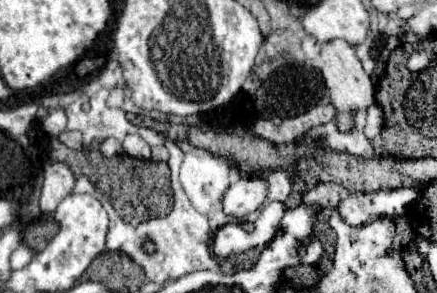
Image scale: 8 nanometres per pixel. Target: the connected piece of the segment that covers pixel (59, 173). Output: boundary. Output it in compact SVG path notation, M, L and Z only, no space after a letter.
M52 161L44 167L44 187L40 193L40 211L54 213L58 203L72 191L74 175L68 165Z

